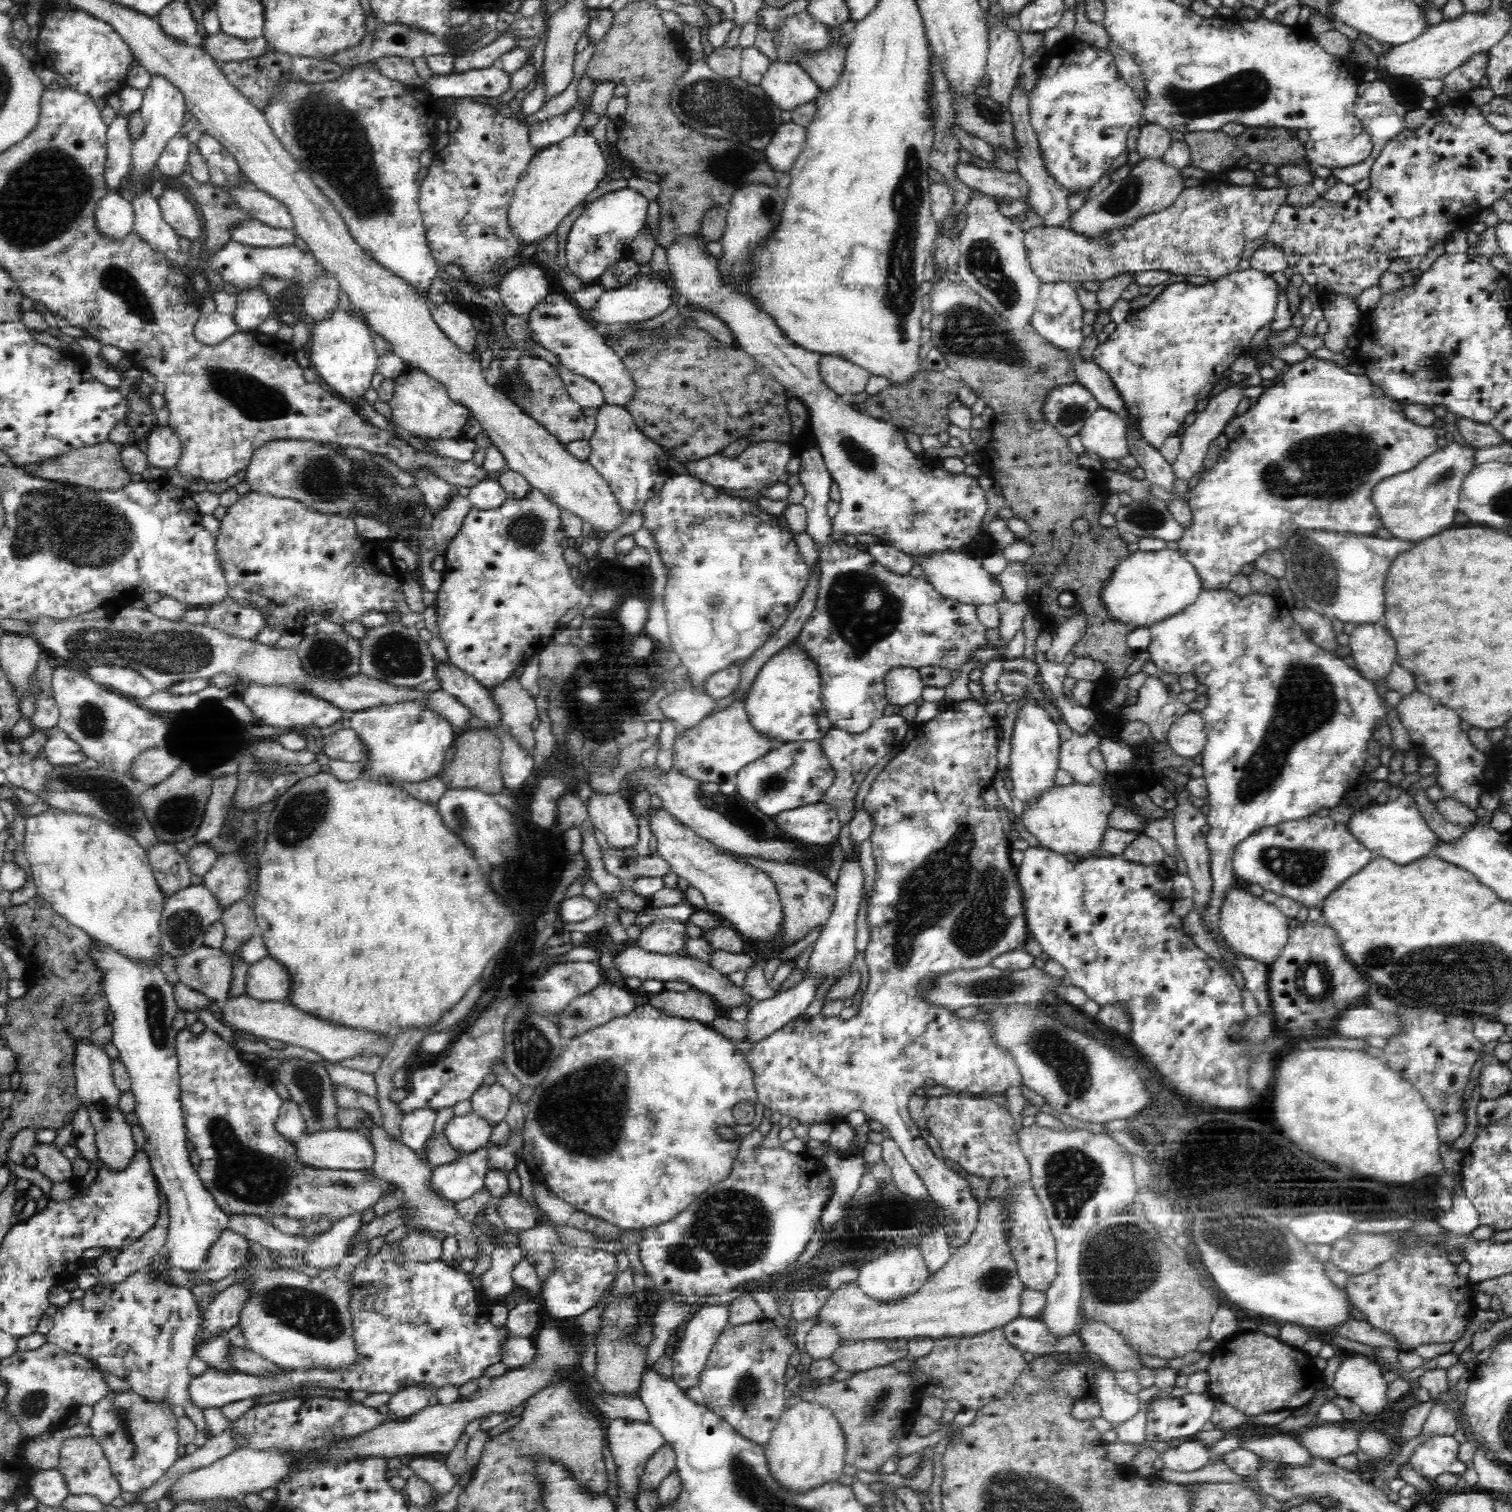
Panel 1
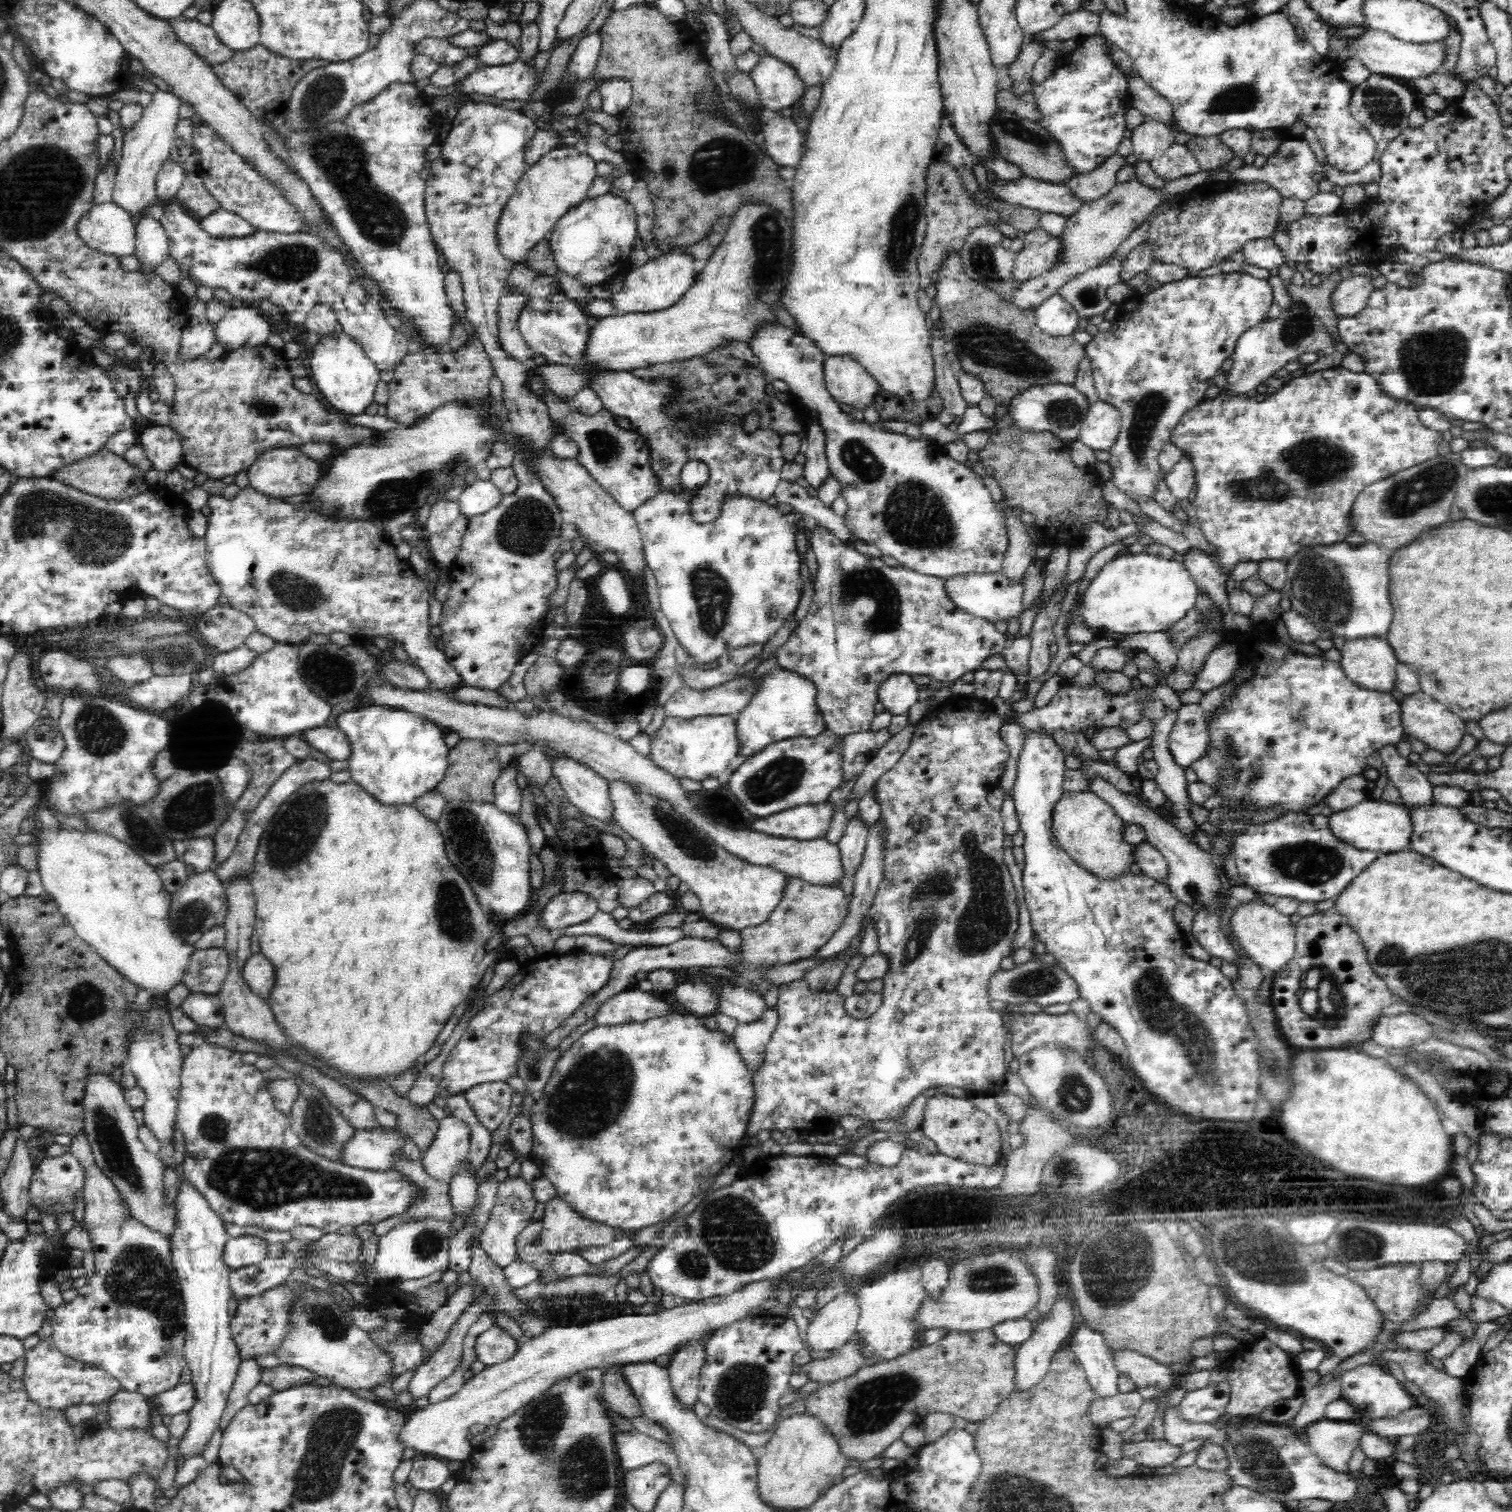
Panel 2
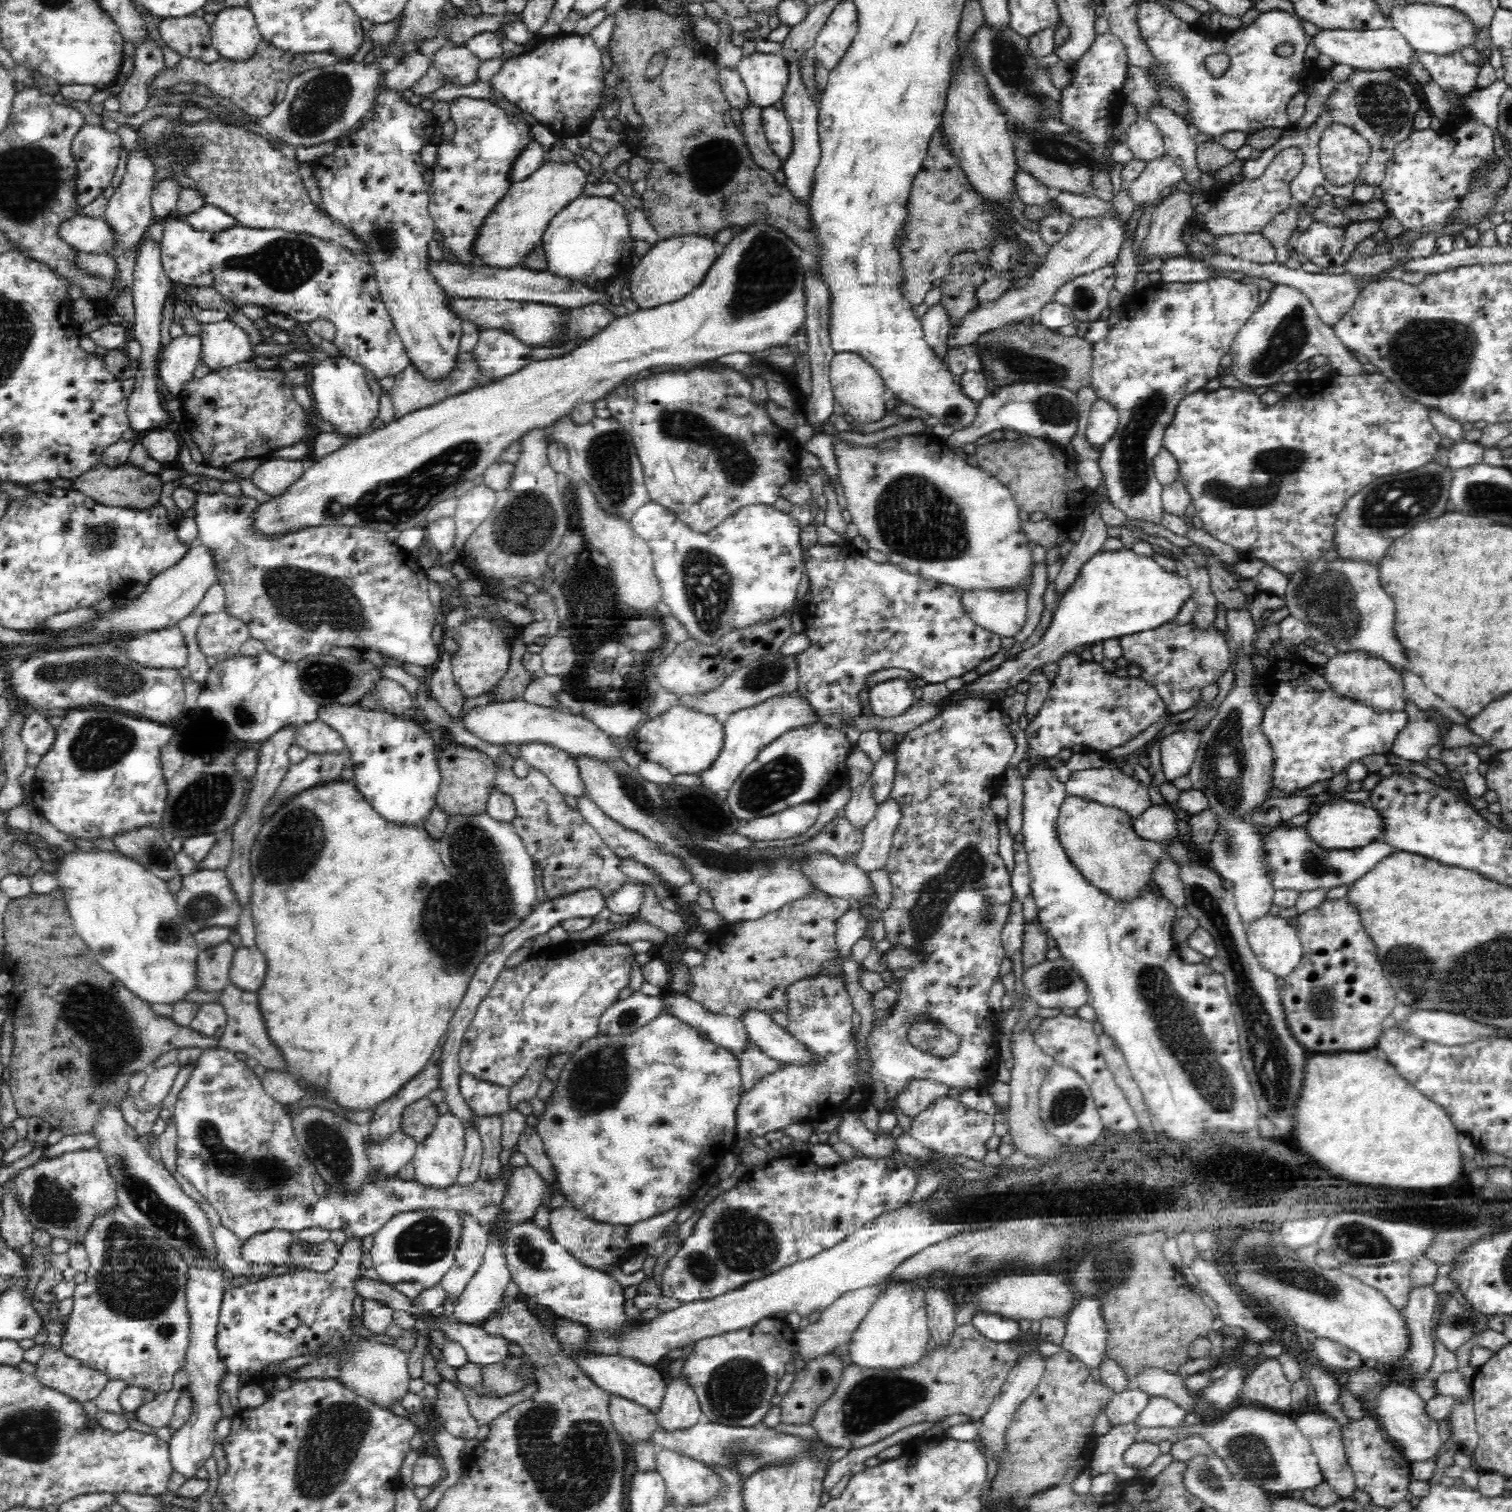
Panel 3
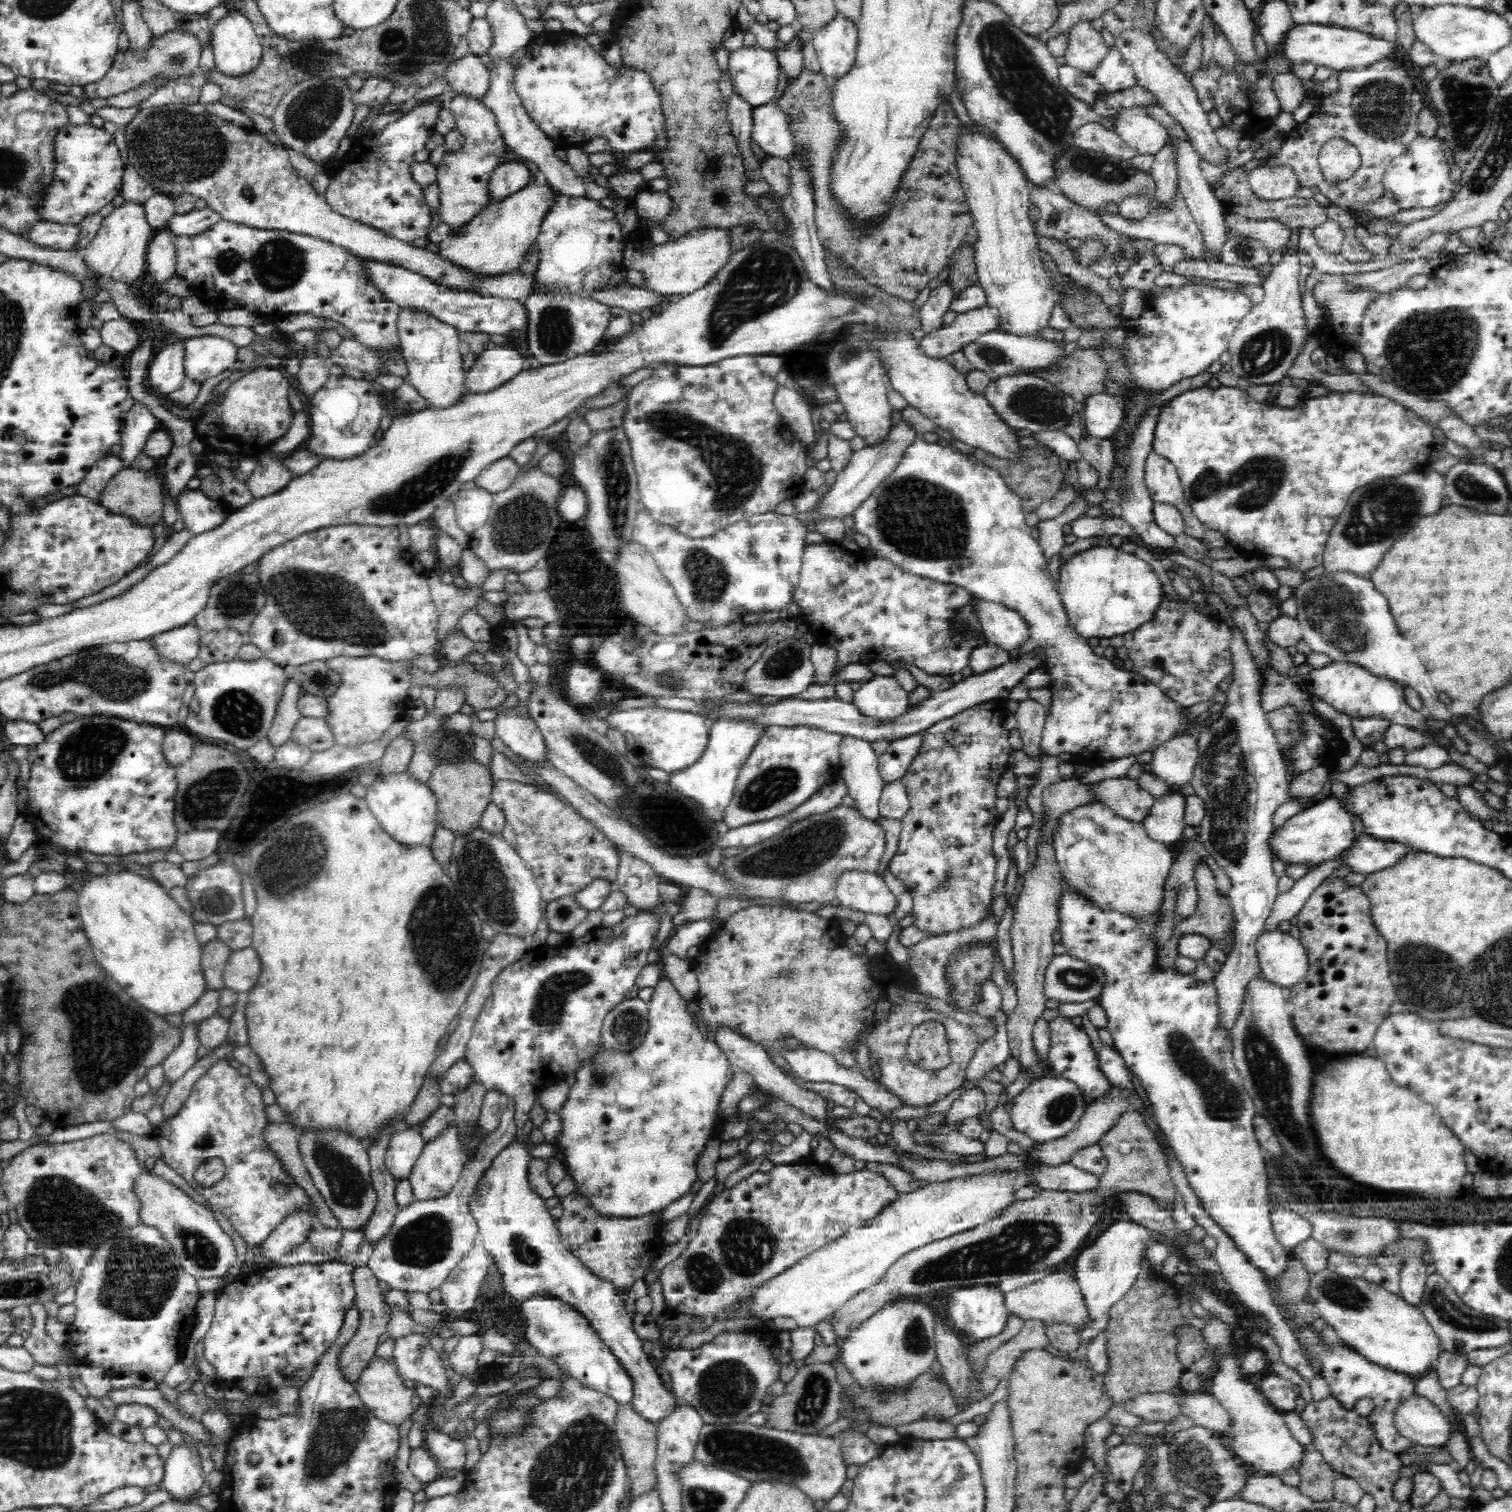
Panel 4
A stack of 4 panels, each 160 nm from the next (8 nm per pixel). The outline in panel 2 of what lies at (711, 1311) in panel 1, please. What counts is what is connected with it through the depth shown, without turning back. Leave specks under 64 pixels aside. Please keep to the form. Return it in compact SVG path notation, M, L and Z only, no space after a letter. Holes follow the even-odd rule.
M694 1339L672 1355L666 1369L673 1394L682 1407L694 1411L699 1401L699 1377L701 1365L705 1362L705 1346L699 1339Z

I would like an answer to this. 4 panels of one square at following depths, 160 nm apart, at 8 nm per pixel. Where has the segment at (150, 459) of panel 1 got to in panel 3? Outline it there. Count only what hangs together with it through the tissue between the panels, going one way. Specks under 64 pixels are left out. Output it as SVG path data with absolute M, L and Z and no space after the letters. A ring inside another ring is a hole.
M168 430L148 432L142 437L140 443L150 459L160 464L177 465L178 440L172 432Z

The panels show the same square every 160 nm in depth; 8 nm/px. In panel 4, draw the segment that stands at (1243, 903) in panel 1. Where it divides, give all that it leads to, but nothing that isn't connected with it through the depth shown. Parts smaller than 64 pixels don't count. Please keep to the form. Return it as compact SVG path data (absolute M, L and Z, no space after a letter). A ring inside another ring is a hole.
M1264 931L1255 946L1262 977L1288 990L1303 981L1310 968L1307 951L1289 933Z

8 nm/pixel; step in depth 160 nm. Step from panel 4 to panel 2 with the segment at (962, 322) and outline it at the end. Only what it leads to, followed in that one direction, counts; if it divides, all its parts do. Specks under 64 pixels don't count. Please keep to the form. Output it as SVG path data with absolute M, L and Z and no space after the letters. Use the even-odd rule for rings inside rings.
M1138 180L1128 184L1116 183L1102 198L1094 199L1077 212L1067 217L1066 226L1059 237L1062 248L1060 260L1052 269L1036 278L1021 283L1014 292L1010 303L1020 310L1036 310L1048 297L1054 296L1063 284L1072 281L1076 275L1106 262L1121 242L1140 224L1136 214L1144 214L1144 218L1152 209L1161 205L1168 196L1162 196L1158 190L1142 186Z

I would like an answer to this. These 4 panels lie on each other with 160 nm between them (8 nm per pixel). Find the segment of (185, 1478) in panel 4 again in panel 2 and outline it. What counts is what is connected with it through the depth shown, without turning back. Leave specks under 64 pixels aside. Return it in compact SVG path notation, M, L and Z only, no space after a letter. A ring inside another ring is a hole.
M182 1178L175 1200L175 1231L171 1235L172 1260L181 1284L184 1305L184 1359L190 1369L191 1383L196 1388L196 1400L187 1413L184 1436L175 1445L184 1460L202 1455L213 1432L218 1430L222 1414L241 1364L236 1343L230 1334L230 1269L223 1254L227 1241L221 1215L210 1209L209 1202L186 1179Z

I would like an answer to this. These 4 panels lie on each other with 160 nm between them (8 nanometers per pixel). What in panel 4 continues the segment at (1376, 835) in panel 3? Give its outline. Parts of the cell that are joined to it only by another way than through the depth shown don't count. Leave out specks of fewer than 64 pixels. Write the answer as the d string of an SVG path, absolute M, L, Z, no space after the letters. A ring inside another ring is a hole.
M1331 795L1305 807L1303 811L1285 820L1281 826L1274 828L1269 836L1269 847L1273 859L1279 859L1285 866L1289 863L1321 864L1334 856L1340 856L1342 850L1350 848L1352 838L1352 817L1338 801L1338 796Z

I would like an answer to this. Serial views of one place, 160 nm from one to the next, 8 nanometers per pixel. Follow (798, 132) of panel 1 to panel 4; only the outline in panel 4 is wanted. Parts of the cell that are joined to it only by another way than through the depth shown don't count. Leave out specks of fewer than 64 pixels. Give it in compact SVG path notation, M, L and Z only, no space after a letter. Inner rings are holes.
M774 100L754 107L751 138L770 157L788 159L794 150L793 131L789 118Z

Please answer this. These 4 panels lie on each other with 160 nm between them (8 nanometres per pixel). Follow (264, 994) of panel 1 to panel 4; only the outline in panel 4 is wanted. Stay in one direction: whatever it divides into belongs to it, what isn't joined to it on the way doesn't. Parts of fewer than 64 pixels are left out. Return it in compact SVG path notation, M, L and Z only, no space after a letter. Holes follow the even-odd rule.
M254 948L234 951L223 970L224 986L238 993L254 988L260 974L260 959Z

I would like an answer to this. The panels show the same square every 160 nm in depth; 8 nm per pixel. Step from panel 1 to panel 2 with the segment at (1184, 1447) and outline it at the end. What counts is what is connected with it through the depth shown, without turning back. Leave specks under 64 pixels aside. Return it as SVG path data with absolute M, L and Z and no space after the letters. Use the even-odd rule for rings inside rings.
M1139 1438L1122 1447L1125 1458L1135 1460L1136 1464L1149 1467L1160 1467L1170 1464L1182 1455L1180 1447L1174 1446L1166 1439L1148 1440Z

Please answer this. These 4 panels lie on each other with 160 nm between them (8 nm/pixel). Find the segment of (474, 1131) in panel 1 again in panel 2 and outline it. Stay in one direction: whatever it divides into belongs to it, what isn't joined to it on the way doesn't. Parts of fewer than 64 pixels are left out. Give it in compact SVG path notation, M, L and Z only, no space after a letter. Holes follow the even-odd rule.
M447 1114L420 1158L428 1177L447 1185L469 1154L470 1129L462 1120Z

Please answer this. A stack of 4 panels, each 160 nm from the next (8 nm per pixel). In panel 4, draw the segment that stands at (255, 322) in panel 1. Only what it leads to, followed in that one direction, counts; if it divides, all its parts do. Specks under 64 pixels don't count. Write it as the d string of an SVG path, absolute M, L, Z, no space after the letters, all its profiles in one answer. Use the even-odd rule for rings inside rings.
M194 336L184 343L184 377L200 387L208 378L228 370L236 362L239 349L233 342L220 336Z

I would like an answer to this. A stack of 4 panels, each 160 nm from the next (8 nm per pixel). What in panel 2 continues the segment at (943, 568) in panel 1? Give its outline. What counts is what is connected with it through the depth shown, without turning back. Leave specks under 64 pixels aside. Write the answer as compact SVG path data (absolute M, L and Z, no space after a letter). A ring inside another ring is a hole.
M971 572L965 575L955 575L951 579L944 579L944 585L950 600L971 615L986 619L996 624L998 621L1008 622L1017 618L1024 611L1022 596L1024 594L1024 577L1020 580L1010 580L1004 573L978 574Z

